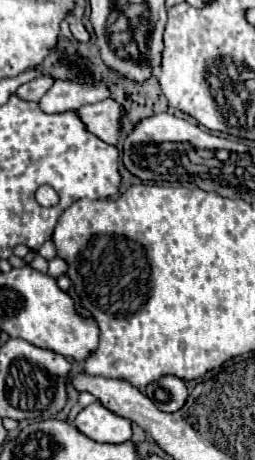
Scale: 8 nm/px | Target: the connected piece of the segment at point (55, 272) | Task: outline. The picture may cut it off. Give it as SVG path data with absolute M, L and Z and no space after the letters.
M55 257L55 259L51 259L51 261L49 261L49 271L47 271L47 275L49 275L49 277L59 279L65 271L67 271L67 263L65 263L63 259Z

